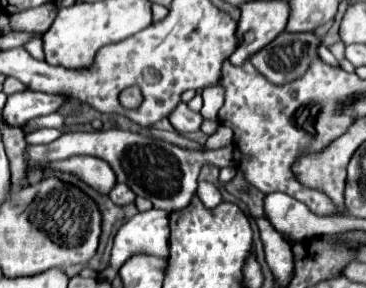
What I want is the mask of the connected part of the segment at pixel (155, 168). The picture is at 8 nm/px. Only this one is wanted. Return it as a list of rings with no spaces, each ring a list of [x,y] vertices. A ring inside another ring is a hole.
[[[119,128],[109,130],[95,130],[95,132],[65,132],[55,142],[43,144],[43,146],[29,146],[27,148],[27,162],[29,166],[37,168],[51,160],[63,160],[75,154],[91,154],[97,158],[103,158],[115,172],[117,182],[127,184],[135,196],[143,196],[153,202],[153,208],[173,212],[181,210],[189,204],[193,192],[197,190],[197,176],[203,164],[215,164],[217,168],[223,166],[237,166],[239,164],[239,152],[235,156],[235,148],[227,146],[223,150],[213,152],[199,152],[199,150],[185,150],[175,144],[155,140],[151,136],[125,132]]]

